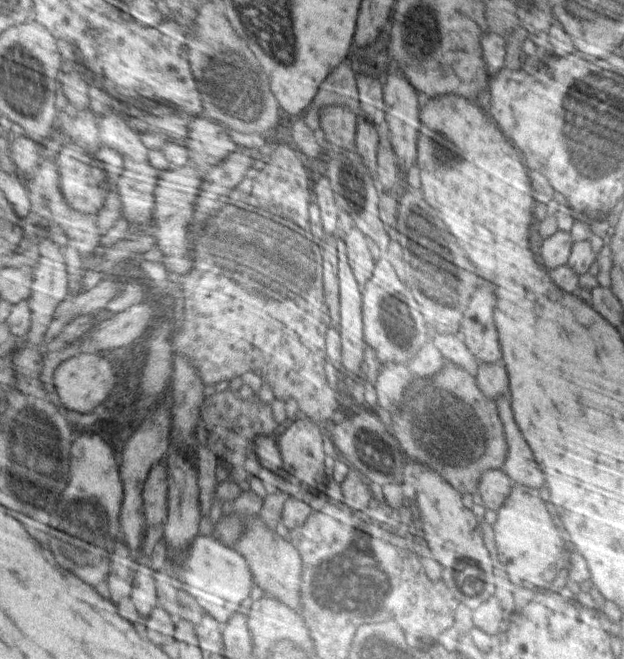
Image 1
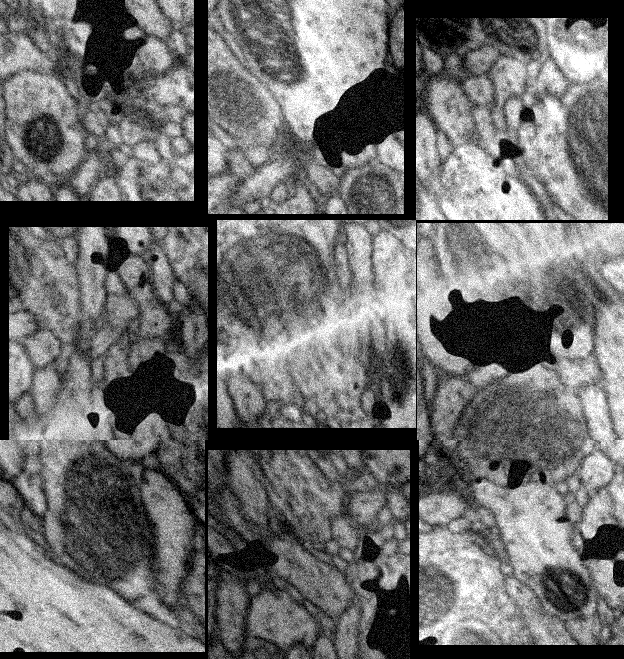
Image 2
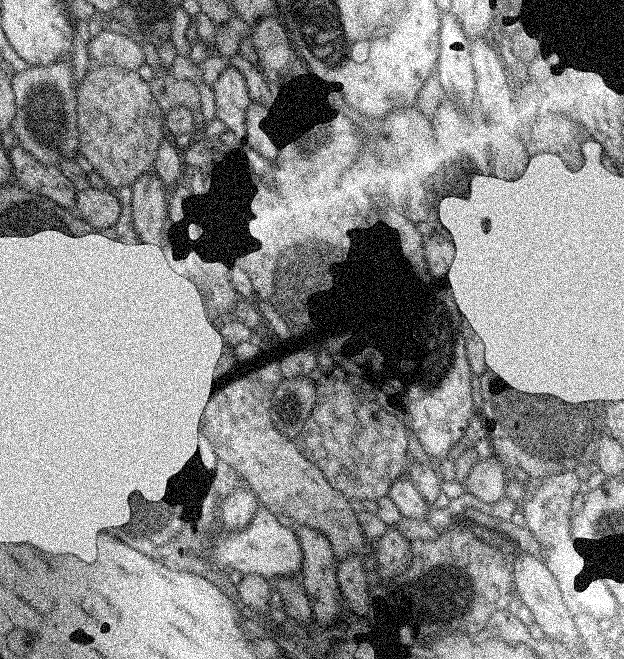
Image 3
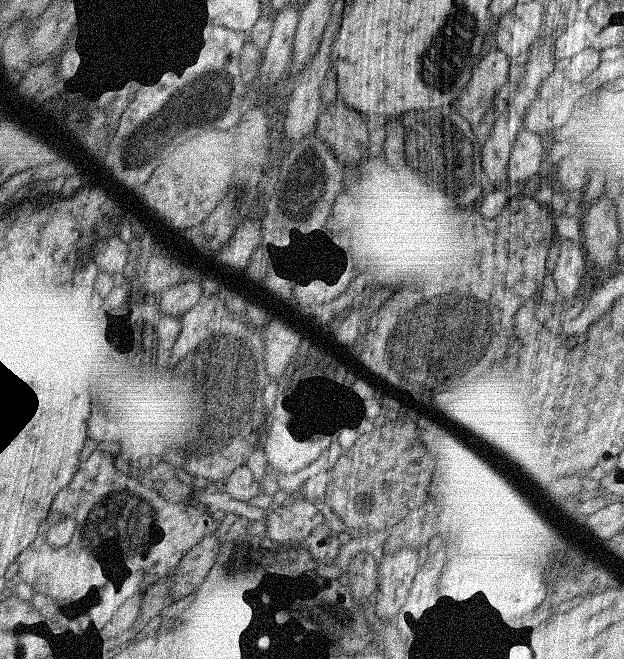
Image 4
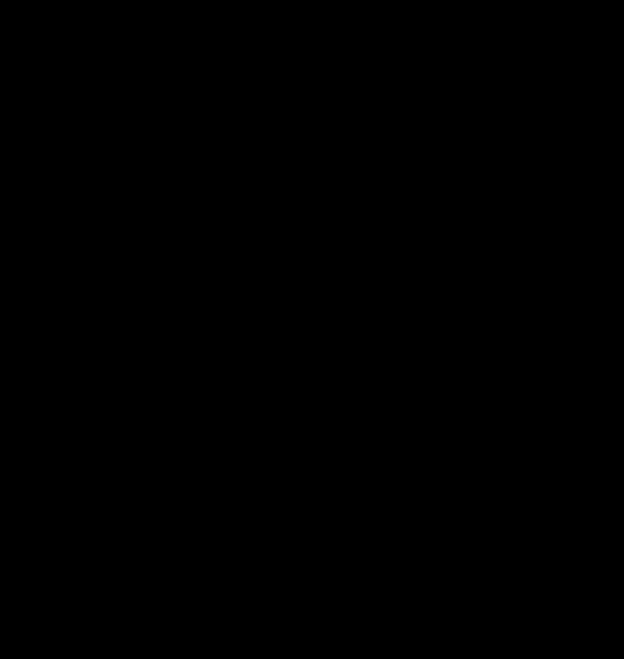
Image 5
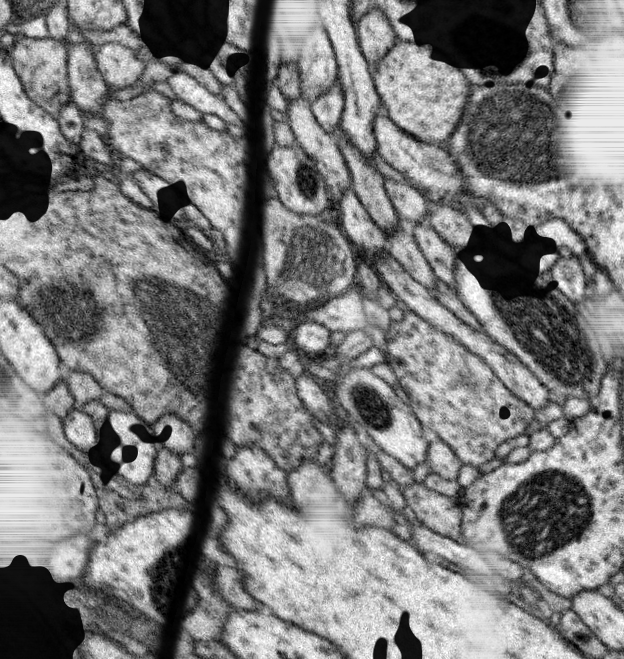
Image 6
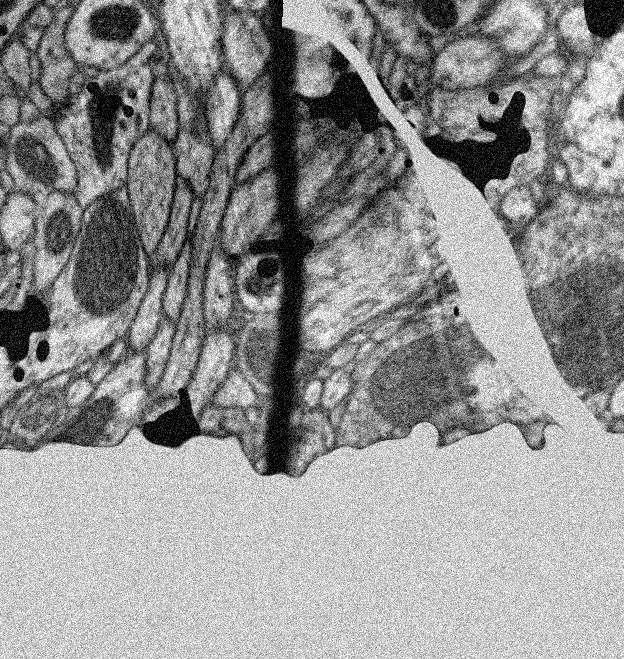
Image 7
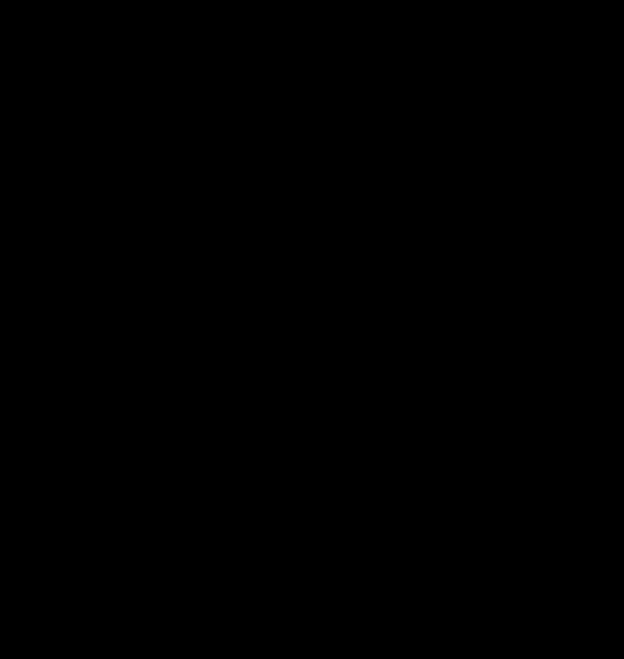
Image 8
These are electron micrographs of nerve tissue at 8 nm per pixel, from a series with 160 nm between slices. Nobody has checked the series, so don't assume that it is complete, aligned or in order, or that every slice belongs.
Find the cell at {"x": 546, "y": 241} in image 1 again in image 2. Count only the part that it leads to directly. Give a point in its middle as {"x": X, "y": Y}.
{"x": 618, "y": 273}

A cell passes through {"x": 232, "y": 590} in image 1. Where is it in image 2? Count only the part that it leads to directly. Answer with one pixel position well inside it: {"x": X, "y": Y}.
{"x": 276, "y": 616}

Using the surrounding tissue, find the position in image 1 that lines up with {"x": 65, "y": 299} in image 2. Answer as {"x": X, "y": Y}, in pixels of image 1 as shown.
{"x": 20, "y": 243}

